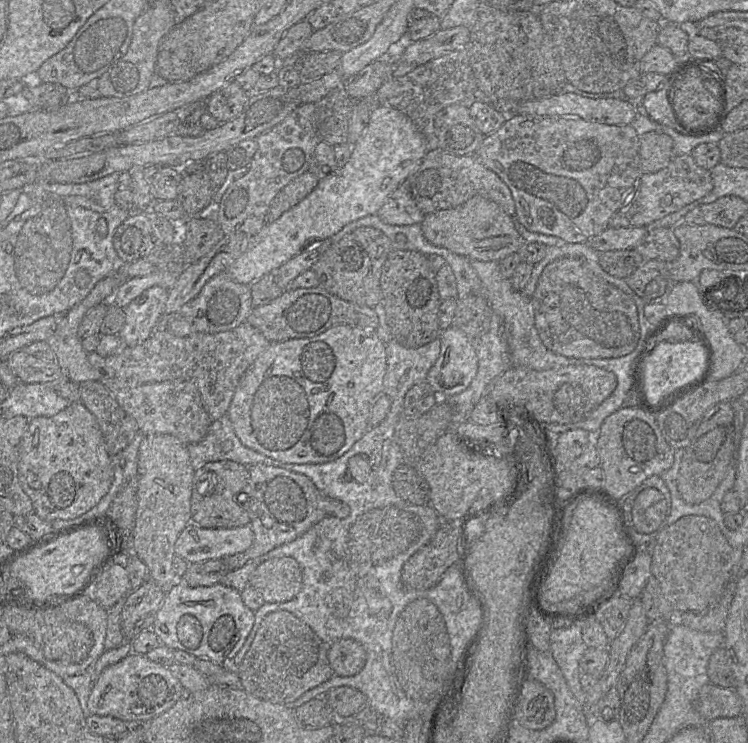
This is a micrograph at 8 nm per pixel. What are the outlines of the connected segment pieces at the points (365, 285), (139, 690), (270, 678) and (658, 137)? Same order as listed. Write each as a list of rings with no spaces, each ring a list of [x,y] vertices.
[[[362,227],[332,243],[311,269],[319,279],[319,286],[330,294],[359,306],[374,308],[383,300],[382,267],[392,250],[390,239],[382,231]]]
[[[131,652],[121,661],[103,669],[95,678],[87,706],[92,715],[111,716],[129,725],[143,724],[170,709],[185,693],[181,682],[168,668],[151,661],[146,655]]]
[[[279,610],[269,613],[263,619],[255,638],[243,661],[237,666],[240,687],[250,695],[278,704],[289,704],[305,692],[317,687],[334,676],[328,661],[329,644],[322,641],[310,626],[294,614]]]
[[[648,132],[640,136],[642,173],[655,173],[673,159],[673,140],[664,133]]]

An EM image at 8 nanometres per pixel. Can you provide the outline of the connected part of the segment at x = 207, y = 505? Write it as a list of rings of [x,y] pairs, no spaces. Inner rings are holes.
[[[231,460],[206,463],[195,470],[191,496],[192,522],[205,528],[234,528],[250,526],[248,512],[239,502],[241,492],[249,492],[249,467]]]

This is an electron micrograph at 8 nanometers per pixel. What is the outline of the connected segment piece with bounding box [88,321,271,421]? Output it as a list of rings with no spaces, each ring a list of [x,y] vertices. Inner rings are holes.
[[[247,321],[228,331],[195,333],[186,337],[177,337],[167,328],[158,328],[137,346],[123,346],[117,353],[107,357],[92,352],[88,354],[88,360],[104,377],[124,379],[127,382],[191,381],[200,393],[206,412],[216,421],[227,414],[239,381],[270,344]]]

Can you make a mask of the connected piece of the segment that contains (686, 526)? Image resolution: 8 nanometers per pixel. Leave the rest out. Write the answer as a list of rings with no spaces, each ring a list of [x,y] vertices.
[[[689,515],[680,518],[670,526],[665,526],[655,538],[652,550],[651,573],[658,580],[664,597],[675,614],[687,611],[704,611],[714,606],[731,577],[732,548],[717,523],[702,515]]]

